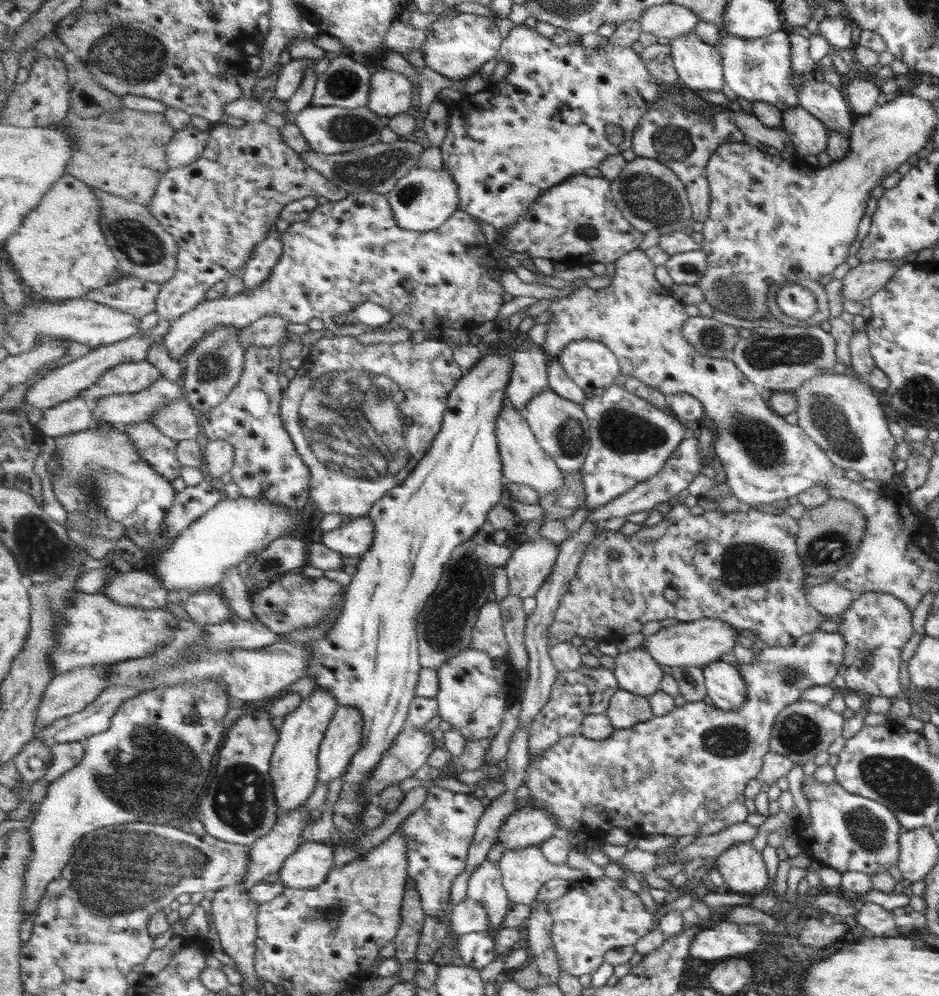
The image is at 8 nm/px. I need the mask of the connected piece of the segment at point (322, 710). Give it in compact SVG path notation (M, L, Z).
M316 688L314 692L292 713L286 716L281 727L281 739L272 759L276 795L280 807L286 810L298 810L306 805L320 782L321 746L327 736L327 730L341 704L325 688Z

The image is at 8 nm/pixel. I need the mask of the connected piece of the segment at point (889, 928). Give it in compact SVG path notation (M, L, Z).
M873 902L858 903L855 919L860 926L870 930L874 936L884 937L896 935L896 925L892 911L882 908Z

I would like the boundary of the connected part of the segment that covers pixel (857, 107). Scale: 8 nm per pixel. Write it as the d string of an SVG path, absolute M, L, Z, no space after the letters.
M866 75L866 78L851 80L846 88L848 107L855 117L868 115L877 107L878 97L882 94L880 84Z

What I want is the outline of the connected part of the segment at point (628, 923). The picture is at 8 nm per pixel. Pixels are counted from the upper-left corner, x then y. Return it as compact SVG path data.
M586 878L574 883L563 897L550 903L549 907L555 918L553 941L557 946L562 968L577 977L592 975L606 962L607 952L634 946L658 926L640 894L629 888L626 881L616 878Z

